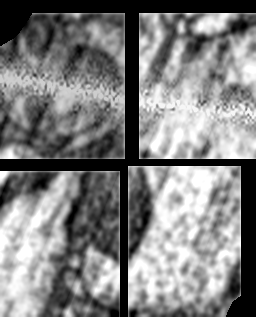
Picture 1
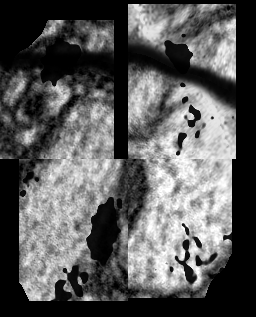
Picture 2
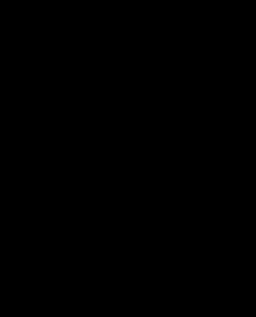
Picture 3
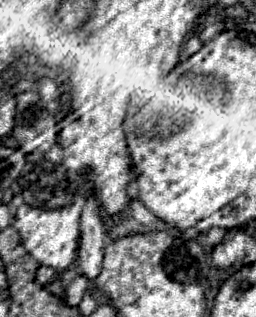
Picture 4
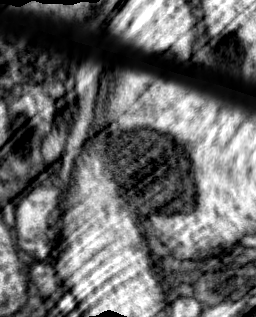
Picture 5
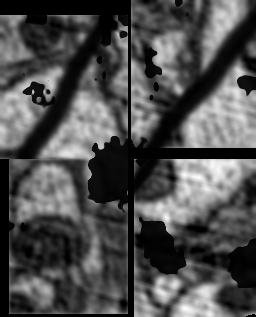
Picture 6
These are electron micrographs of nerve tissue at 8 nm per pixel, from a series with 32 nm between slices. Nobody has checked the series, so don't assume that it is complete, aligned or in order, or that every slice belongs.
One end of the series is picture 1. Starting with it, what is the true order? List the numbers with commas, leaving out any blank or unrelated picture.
1, 5, 6, 4, 2

